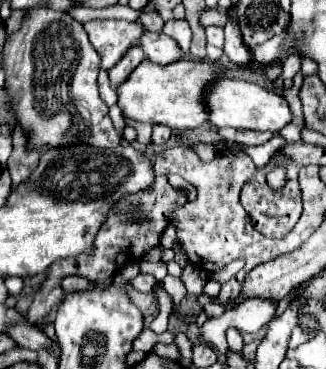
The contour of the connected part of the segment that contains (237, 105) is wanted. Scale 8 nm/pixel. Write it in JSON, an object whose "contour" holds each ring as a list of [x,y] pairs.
{"contour":[[[223,78],[223,80],[213,82],[207,90],[205,102],[211,112],[209,122],[215,128],[245,128],[245,130],[277,134],[293,118],[285,96],[281,96],[279,92],[267,90],[265,86],[249,78]]]}

